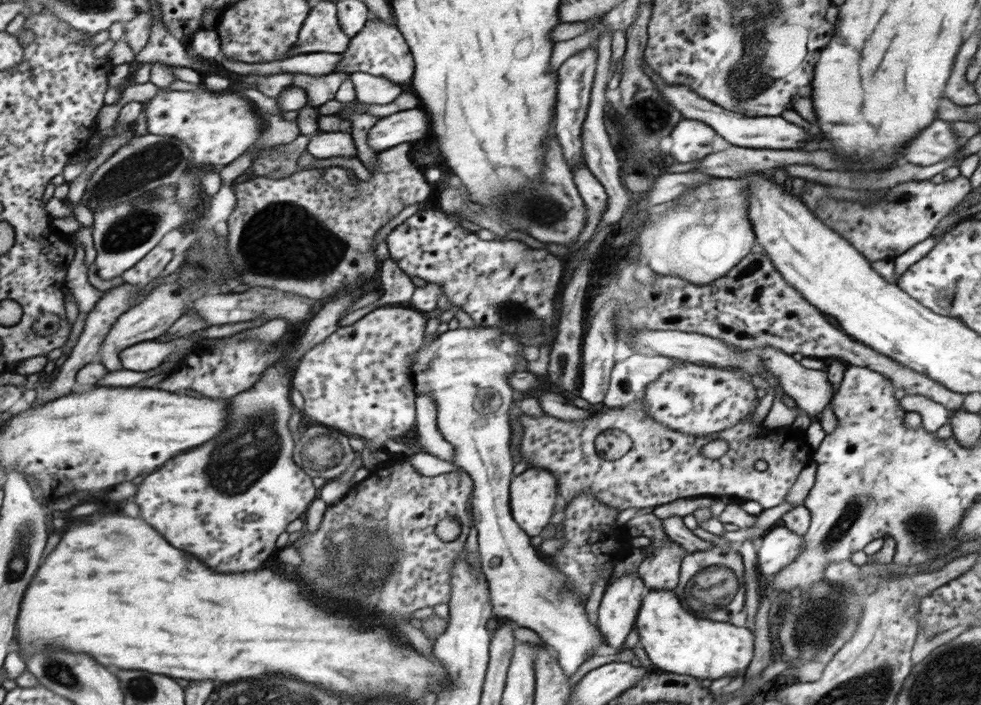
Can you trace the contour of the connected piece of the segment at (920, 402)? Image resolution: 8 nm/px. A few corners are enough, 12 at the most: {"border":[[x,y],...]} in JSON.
{"border":[[904,395],[899,408],[917,412],[925,432],[948,422],[944,406],[925,396]]}

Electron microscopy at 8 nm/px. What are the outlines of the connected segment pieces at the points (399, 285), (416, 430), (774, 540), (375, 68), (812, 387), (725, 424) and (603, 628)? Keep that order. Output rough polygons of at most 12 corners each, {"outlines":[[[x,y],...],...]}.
{"outlines":[[[390,257],[381,261],[383,294],[347,314],[355,324],[377,307],[408,305],[415,285]],[[415,397],[411,433],[421,452],[451,462],[437,430],[435,402]],[[776,526],[755,546],[758,575],[797,560],[803,536]],[[374,15],[337,72],[410,90],[415,63],[397,27]],[[771,346],[757,355],[785,396],[809,417],[813,449],[825,436],[815,419],[833,396],[828,375]],[[677,359],[640,397],[653,421],[708,436],[753,412],[746,373]],[[615,579],[595,624],[604,644],[622,650],[642,605],[643,579]]]}

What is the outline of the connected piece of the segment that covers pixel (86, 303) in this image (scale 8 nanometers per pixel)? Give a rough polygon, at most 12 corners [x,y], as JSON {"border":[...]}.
{"border":[[74,240],[77,256],[67,287],[79,311],[89,314],[105,295],[89,283],[85,248]]}

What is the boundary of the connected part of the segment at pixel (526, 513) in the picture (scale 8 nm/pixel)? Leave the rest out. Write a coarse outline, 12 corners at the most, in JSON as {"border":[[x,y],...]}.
{"border":[[543,468],[512,477],[512,517],[537,536],[553,514],[556,480]]}

